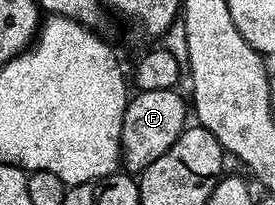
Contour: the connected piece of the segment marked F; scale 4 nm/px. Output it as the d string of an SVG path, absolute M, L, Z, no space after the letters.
M171 88L138 91L130 99L123 114L121 135L121 164L126 173L140 174L144 168L151 166L151 162L155 162L155 158L159 158L159 154L167 154L167 150L171 150L171 142L175 142L175 138L179 138L179 134L186 128L187 100L179 93Z

